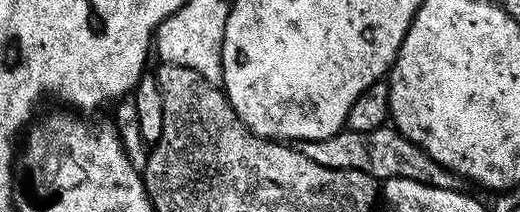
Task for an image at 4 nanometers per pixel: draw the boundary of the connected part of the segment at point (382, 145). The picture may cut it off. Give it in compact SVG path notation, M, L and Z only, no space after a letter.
M392 124L374 128L374 132L354 132L345 128L334 136L326 136L322 140L301 142L298 148L307 158L314 160L314 164L322 164L322 168L366 172L377 180L389 178L414 180L430 188L460 190L462 186L462 179L458 175L450 173L442 164L438 164L438 160L434 160L425 150L418 148L418 144L410 141Z

